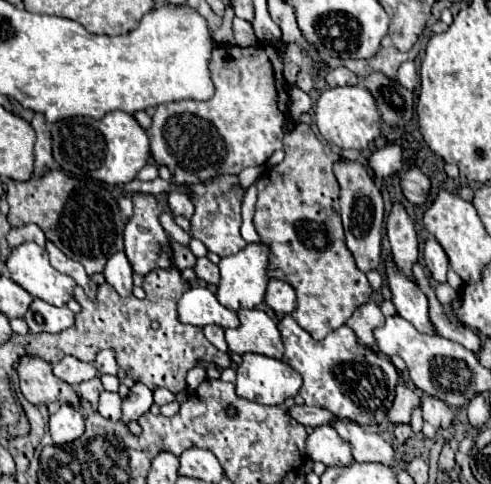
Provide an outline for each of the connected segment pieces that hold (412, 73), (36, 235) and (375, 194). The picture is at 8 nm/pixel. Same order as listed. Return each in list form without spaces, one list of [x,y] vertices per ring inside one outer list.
[[[407,61],[399,67],[399,75],[397,75],[397,81],[405,87],[405,89],[415,89],[417,85],[417,69],[415,69],[415,63],[413,61]]]
[[[29,223],[29,225],[21,225],[21,227],[13,227],[7,235],[7,241],[9,241],[9,247],[19,247],[21,243],[27,243],[27,241],[35,241],[37,245],[45,247],[45,235],[43,231]]]
[[[341,159],[335,163],[333,173],[337,177],[337,183],[341,187],[339,191],[339,203],[341,203],[341,219],[345,227],[345,239],[347,247],[353,253],[357,267],[367,273],[371,269],[377,269],[381,263],[381,237],[383,237],[383,197],[379,187],[375,185],[373,177],[369,175],[369,169],[359,161]]]

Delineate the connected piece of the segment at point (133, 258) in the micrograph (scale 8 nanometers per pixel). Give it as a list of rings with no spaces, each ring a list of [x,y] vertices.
[[[133,193],[131,201],[133,201],[133,217],[125,227],[125,253],[133,271],[145,277],[151,269],[171,269],[173,267],[171,245],[165,229],[159,223],[159,215],[161,215],[159,203],[155,201],[153,195],[145,195],[145,193]]]

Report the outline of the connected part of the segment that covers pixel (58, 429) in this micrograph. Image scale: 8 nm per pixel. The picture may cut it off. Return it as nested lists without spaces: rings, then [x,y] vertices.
[[[61,405],[55,413],[51,413],[49,431],[57,445],[71,443],[83,435],[85,417],[81,415],[79,409],[75,409],[71,405]]]

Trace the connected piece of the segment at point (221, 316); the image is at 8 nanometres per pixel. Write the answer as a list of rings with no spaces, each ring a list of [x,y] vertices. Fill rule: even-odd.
[[[193,285],[189,291],[181,295],[177,301],[177,317],[185,325],[219,325],[219,327],[235,327],[239,325],[239,319],[233,311],[223,307],[215,293],[211,293],[205,287]]]

